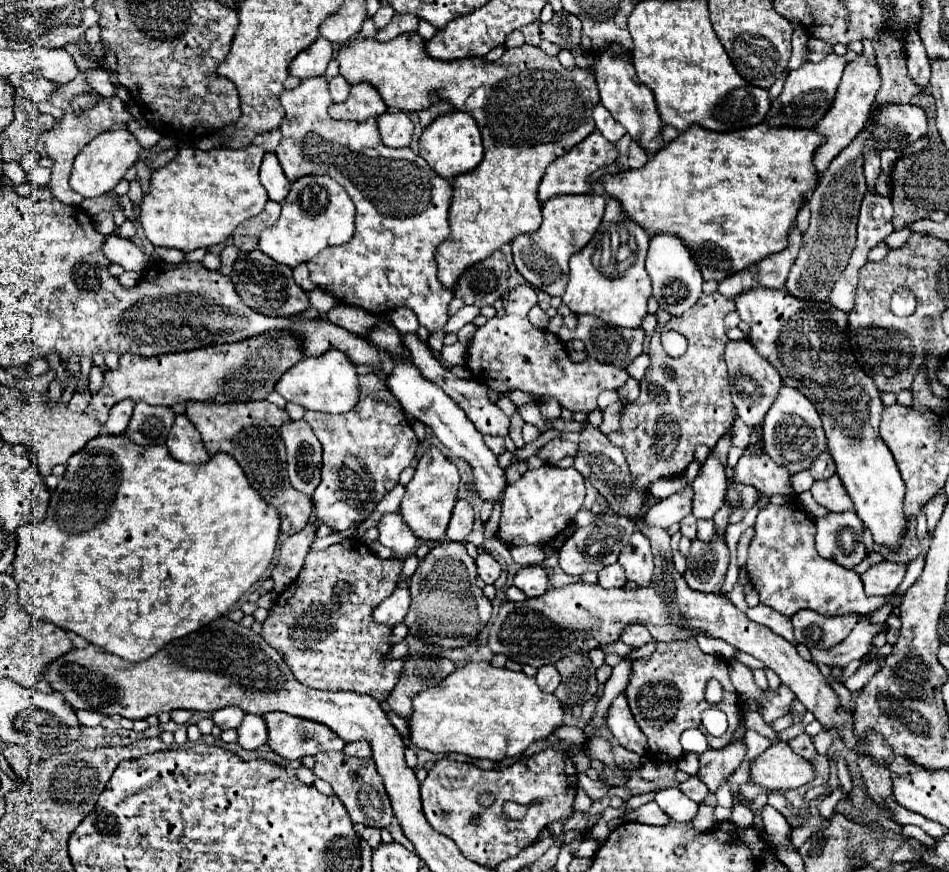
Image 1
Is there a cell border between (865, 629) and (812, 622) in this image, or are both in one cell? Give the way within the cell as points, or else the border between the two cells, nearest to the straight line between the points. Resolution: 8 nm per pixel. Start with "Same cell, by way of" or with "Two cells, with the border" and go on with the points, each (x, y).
Two cells, with the border (812, 651), (812, 649), (831, 650), (831, 648), (844, 642), (851, 633), (852, 627), (855, 627), (859, 615)

